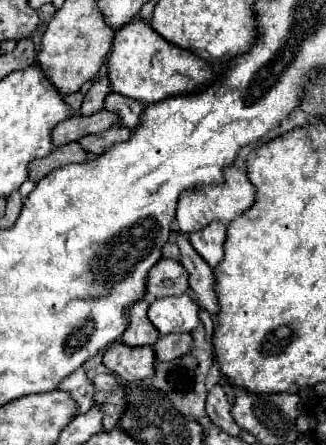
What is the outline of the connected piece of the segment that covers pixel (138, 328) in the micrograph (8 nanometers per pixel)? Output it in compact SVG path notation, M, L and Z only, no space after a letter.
M140 299L140 301L130 305L130 309L128 309L128 327L122 333L124 343L128 343L132 347L156 343L160 333L148 321L146 311L148 311L148 301L146 299Z

